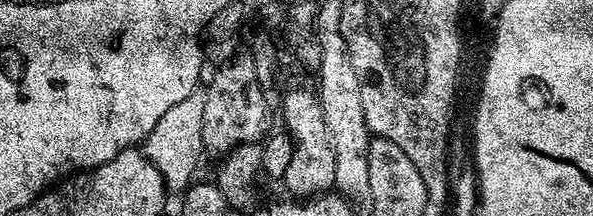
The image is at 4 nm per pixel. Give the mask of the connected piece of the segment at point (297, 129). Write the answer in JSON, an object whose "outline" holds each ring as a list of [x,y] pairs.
{"outline":[[[314,89],[289,91],[283,98],[283,122],[294,142],[294,150],[281,186],[291,193],[288,195],[299,200],[328,193],[335,184],[335,157],[331,134],[325,128],[325,116],[321,112],[318,93]]]}

